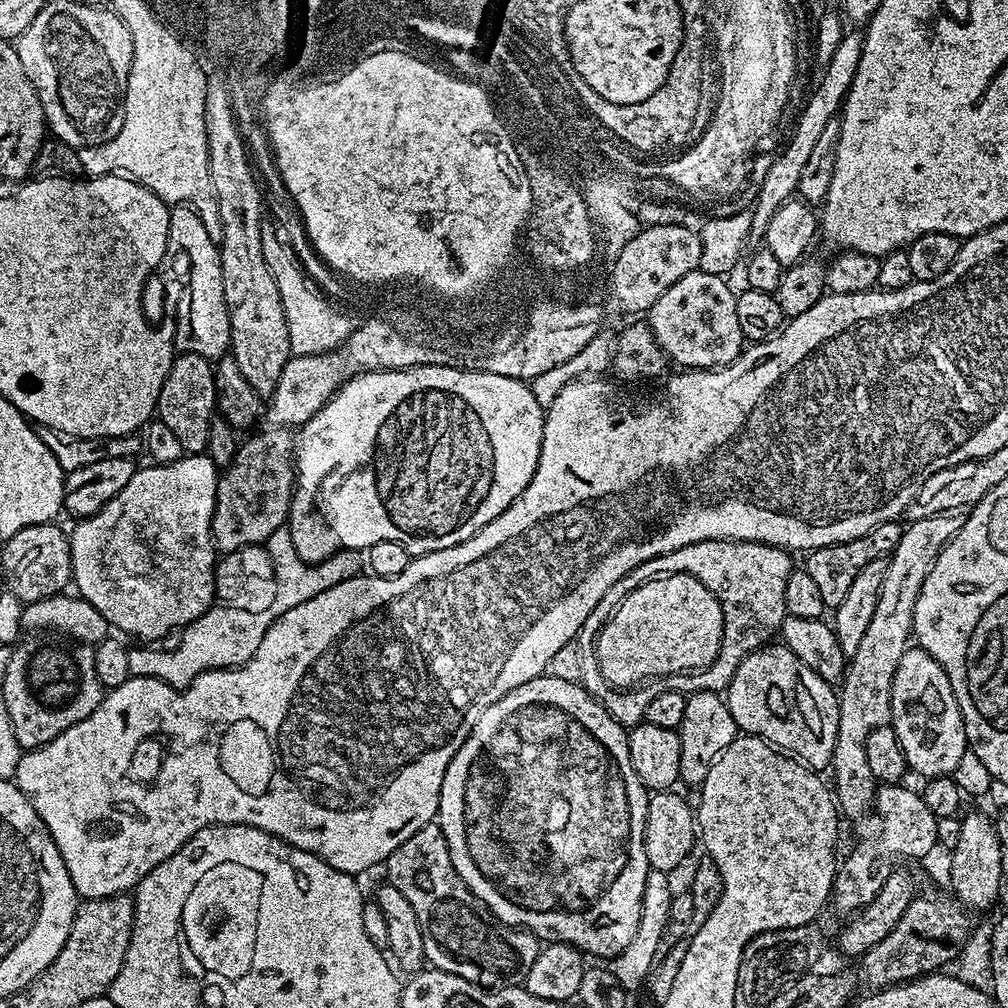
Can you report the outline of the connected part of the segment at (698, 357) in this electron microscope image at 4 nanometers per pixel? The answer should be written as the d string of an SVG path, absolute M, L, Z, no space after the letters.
M702 271L686 274L686 278L678 278L658 302L649 308L646 313L648 329L654 334L658 346L664 351L665 356L673 365L684 370L707 370L709 368L725 368L733 364L746 347L742 334L742 326L738 326L738 306L736 305L737 293L727 284L724 276L706 274Z

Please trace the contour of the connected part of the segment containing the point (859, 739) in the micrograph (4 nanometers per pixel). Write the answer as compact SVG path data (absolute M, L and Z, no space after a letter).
M939 512L930 518L911 521L901 531L898 546L887 557L886 578L882 578L882 590L878 594L878 606L874 606L874 618L862 637L858 650L847 661L844 678L838 685L837 740L830 765L830 773L836 779L834 799L839 811L852 820L860 820L874 808L878 781L870 774L866 759L866 738L875 728L880 728L892 719L892 687L898 662L913 639L912 619L914 602L922 590L926 574L934 566L938 554L962 530L965 513Z

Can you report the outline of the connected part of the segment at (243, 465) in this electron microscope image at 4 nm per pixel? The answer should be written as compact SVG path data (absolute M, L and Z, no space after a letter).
M265 427L265 432L241 443L232 463L219 473L216 481L216 505L212 515L212 543L221 553L238 551L242 547L263 545L274 530L285 527L288 507L292 501L292 489L296 486L294 463L294 436L289 429Z

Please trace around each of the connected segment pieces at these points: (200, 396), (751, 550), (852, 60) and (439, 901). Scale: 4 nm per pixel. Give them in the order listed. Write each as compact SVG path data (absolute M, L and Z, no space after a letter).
M181 352L175 357L166 374L166 382L162 382L162 390L158 394L155 415L182 442L185 453L200 454L208 447L210 438L210 422L217 415L216 411L216 374L213 361L202 358L198 354Z
M703 540L690 546L663 552L640 564L646 574L684 572L710 590L721 604L724 633L717 657L709 665L691 674L672 676L669 692L723 693L731 684L735 671L751 652L762 648L777 635L786 610L786 578L794 571L789 549L773 548L753 540Z
M845 31L842 42L838 42L838 50L834 50L834 58L823 65L820 81L816 84L816 89L808 96L808 101L804 104L804 109L800 112L800 117L796 120L796 125L792 128L792 137L788 140L788 145L784 149L777 151L773 158L773 165L766 173L765 181L758 190L756 201L751 205L750 211L750 232L749 241L763 241L766 234L766 226L770 226L770 218L778 214L778 210L787 200L793 199L797 195L796 187L798 178L802 178L802 170L806 167L806 161L810 158L814 145L818 142L818 137L822 135L822 129L826 127L826 122L837 119L850 86L854 82L854 74L858 74L858 62L862 58L862 46L864 45L863 31Z
M439 823L422 826L386 861L387 883L402 890L418 918L422 930L424 959L431 967L458 974L484 988L515 988L523 985L534 958L542 944L533 932L511 928L497 920L496 915L462 882L450 858L448 843Z

